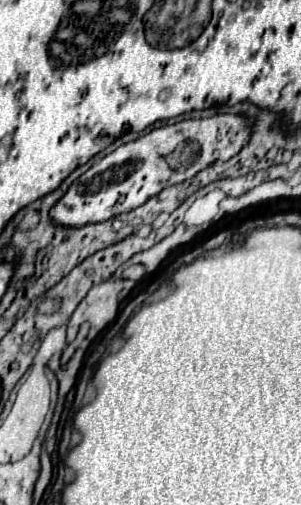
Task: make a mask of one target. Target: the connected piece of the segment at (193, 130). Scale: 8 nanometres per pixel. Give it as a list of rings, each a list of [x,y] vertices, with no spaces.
[[[215,115],[209,119],[185,119],[175,125],[153,129],[117,147],[75,179],[65,195],[51,207],[49,217],[57,227],[83,227],[137,209],[165,187],[183,183],[211,163],[227,161],[237,155],[249,141],[249,129],[243,123],[245,119],[241,115]]]

